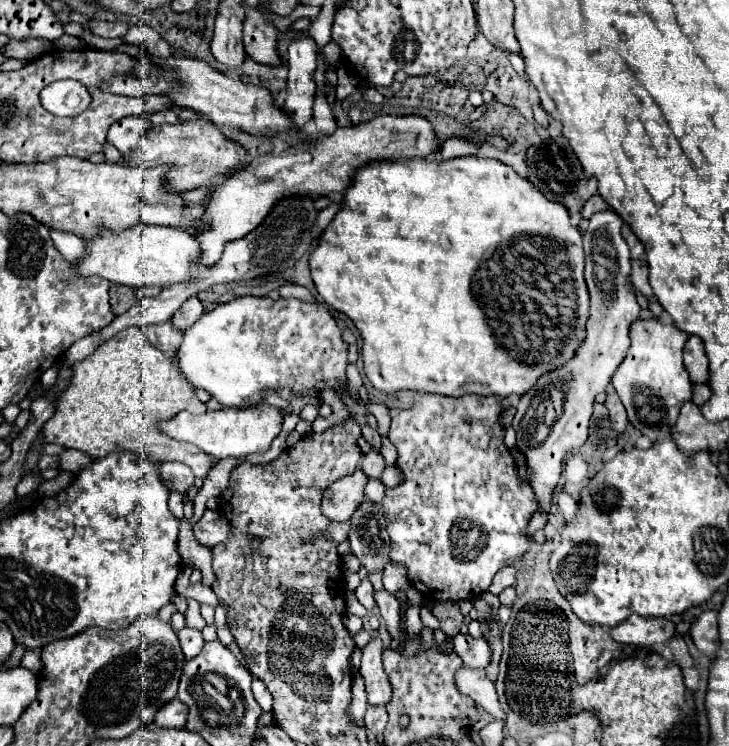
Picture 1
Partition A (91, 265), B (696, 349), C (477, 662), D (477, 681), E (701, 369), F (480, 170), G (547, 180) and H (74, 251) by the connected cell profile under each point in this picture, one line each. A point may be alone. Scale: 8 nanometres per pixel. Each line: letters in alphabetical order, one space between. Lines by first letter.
A
B E
C
D
F
G
H

